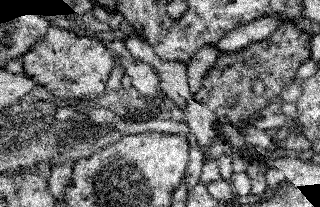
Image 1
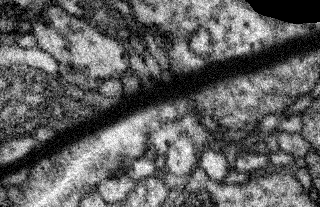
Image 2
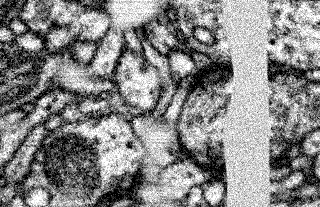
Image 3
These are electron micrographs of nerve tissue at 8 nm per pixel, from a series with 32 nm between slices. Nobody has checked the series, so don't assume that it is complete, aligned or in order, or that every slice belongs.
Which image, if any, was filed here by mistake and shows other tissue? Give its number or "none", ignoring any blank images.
none

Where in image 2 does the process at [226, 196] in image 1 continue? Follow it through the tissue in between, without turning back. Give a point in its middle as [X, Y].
[184, 156]

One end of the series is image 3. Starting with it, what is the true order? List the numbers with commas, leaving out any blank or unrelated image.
3, 2, 1

